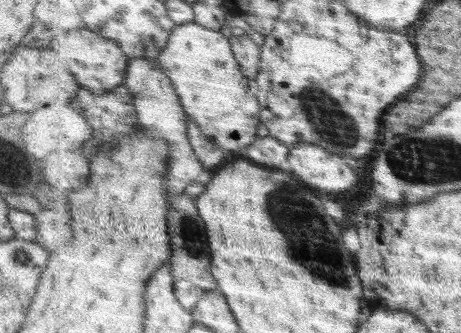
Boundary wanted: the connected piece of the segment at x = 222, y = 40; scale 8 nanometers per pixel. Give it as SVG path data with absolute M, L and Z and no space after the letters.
M188 22L173 31L168 47L159 56L164 71L172 77L181 94L184 108L201 126L207 136L219 146L235 154L248 149L258 138L263 108L259 96L254 96L249 77L237 60L232 40L221 31Z

